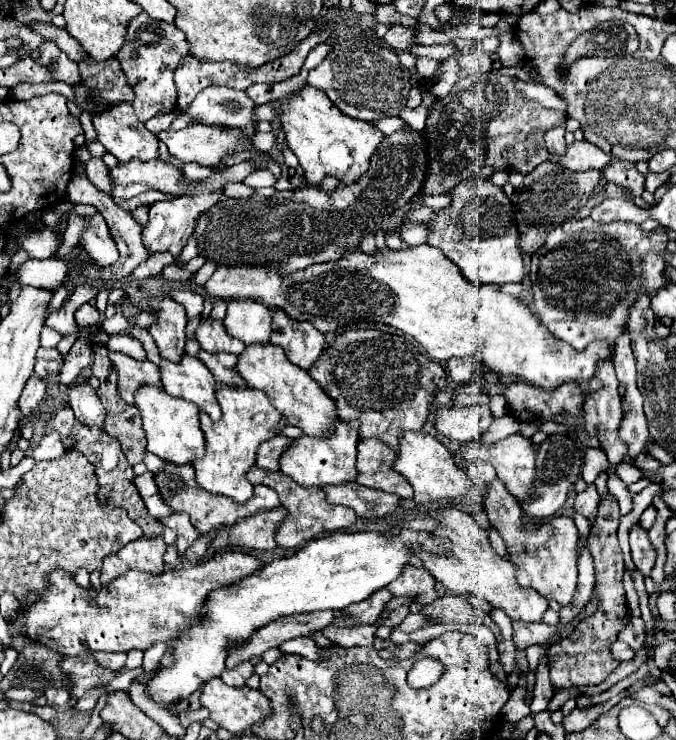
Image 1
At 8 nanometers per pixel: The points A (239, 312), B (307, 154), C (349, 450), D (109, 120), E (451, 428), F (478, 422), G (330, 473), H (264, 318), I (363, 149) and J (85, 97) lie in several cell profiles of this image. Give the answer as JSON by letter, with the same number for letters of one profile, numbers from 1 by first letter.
{"A":1,"B":2,"C":3,"D":4,"E":5,"F":5,"G":3,"H":1,"I":2,"J":6}

